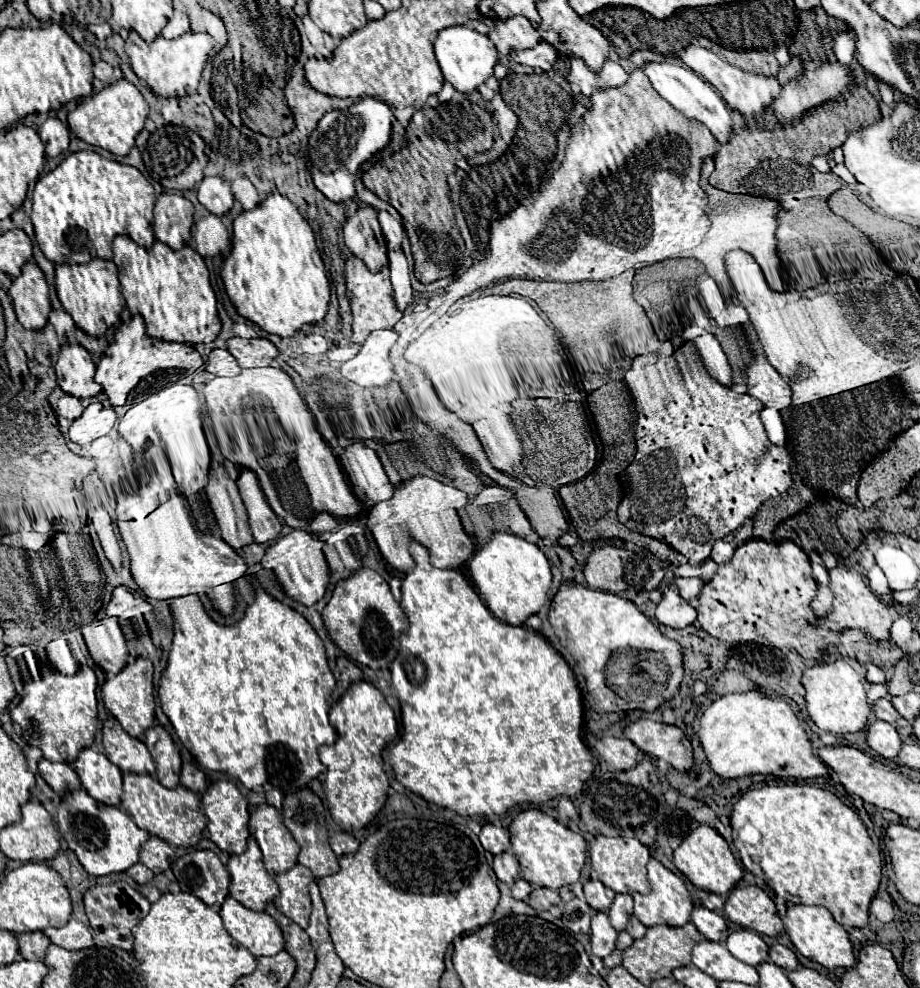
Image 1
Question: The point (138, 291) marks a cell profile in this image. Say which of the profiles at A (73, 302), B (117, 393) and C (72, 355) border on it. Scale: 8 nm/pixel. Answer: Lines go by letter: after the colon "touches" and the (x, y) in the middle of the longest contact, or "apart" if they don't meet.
A: touches (119, 282)
B: touches (159, 338)
C: apart

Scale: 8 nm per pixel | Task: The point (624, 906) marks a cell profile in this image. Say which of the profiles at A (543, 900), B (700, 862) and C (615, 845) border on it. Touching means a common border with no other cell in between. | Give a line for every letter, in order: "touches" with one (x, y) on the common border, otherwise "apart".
A: apart
B: apart
C: touches (622, 892)

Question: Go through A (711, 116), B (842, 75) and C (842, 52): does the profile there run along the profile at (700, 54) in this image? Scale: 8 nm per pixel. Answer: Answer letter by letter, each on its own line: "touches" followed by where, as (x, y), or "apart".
A: touches (725, 101)
B: touches (775, 97)
C: apart

